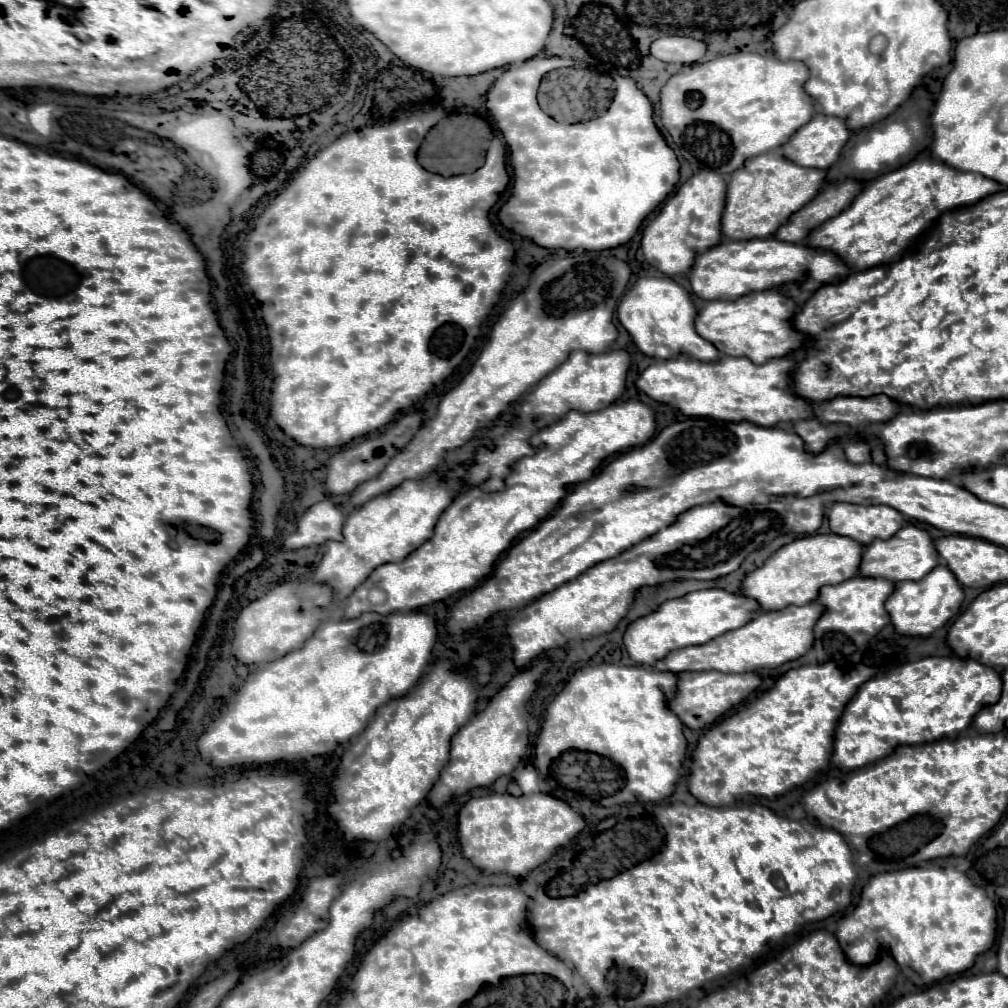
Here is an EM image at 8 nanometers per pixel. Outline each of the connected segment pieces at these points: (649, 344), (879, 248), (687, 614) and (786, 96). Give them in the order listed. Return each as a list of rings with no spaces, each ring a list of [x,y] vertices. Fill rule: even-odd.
[[[640,277],[626,291],[616,309],[620,325],[630,333],[634,345],[648,357],[666,359],[674,353],[690,353],[698,361],[714,361],[718,351],[712,343],[702,339],[694,329],[696,309],[684,287],[668,277]]]
[[[932,157],[916,159],[910,165],[884,173],[868,183],[850,207],[842,211],[842,215],[836,215],[816,227],[808,235],[806,245],[810,249],[832,251],[846,263],[848,269],[864,271],[874,265],[894,261],[894,257],[902,257],[902,253],[914,245],[918,235],[930,229],[942,213],[978,203],[982,197],[996,191],[1000,191],[1000,185],[980,173],[956,171]]]
[[[724,589],[694,591],[680,599],[670,599],[662,603],[654,613],[630,623],[624,633],[624,645],[632,661],[640,665],[654,665],[654,661],[666,657],[670,651],[690,645],[702,645],[722,633],[746,625],[746,621],[750,621],[756,611],[758,603],[754,599],[734,595]]]
[[[732,53],[722,55],[706,63],[694,63],[684,67],[680,73],[672,75],[660,91],[660,119],[664,129],[672,135],[674,145],[680,155],[692,163],[694,169],[708,169],[720,175],[730,175],[734,169],[740,169],[744,161],[752,155],[762,155],[782,147],[802,125],[812,119],[814,101],[804,91],[810,71],[800,61],[780,61],[774,55],[758,53]],[[690,95],[696,97],[696,109],[690,111]],[[686,129],[692,129],[690,141],[684,139]]]

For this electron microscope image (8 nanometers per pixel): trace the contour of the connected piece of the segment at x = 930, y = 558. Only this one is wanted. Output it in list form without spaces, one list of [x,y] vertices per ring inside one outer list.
[[[906,525],[902,527],[892,539],[876,539],[870,545],[864,547],[862,561],[858,567],[860,577],[872,577],[872,579],[888,579],[888,581],[920,581],[926,573],[930,573],[938,565],[938,553],[932,545],[930,535],[920,529],[918,525]]]

